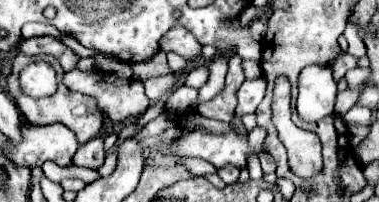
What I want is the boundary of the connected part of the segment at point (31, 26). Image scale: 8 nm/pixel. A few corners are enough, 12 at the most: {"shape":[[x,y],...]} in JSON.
{"shape":[[26,23],[22,38],[51,35],[58,38],[64,33],[44,23]]}

